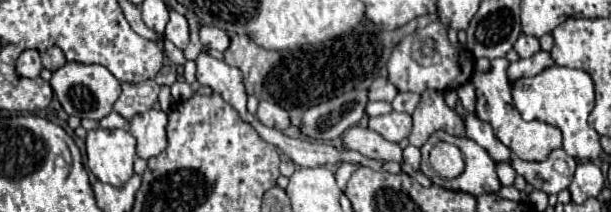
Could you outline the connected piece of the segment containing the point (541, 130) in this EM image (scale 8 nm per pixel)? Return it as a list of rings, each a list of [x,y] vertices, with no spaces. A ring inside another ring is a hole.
[[[498,58],[492,60],[492,72],[488,74],[474,74],[472,82],[476,86],[476,116],[484,122],[488,122],[494,128],[494,134],[498,140],[508,146],[518,158],[528,160],[528,162],[542,162],[548,158],[548,154],[556,148],[562,146],[562,132],[556,126],[550,126],[546,122],[534,120],[534,122],[524,122],[520,112],[512,104],[512,94],[506,78],[506,68],[508,68],[508,58]]]

